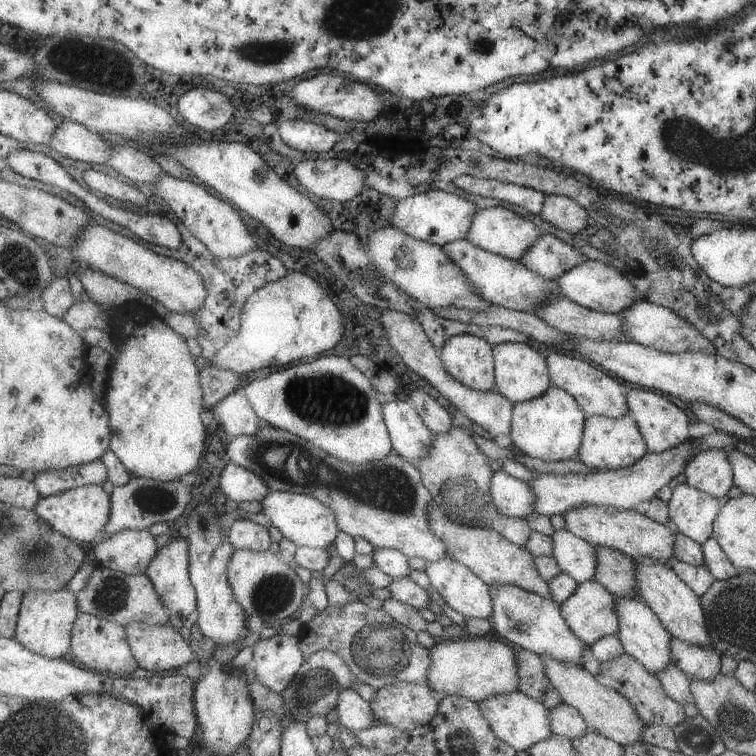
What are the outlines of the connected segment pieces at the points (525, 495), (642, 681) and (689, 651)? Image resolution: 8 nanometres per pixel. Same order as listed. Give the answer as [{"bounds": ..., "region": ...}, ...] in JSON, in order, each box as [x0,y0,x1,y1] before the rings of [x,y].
[{"bounds":[491,471,535,519],"region":[[[502,471],[493,475],[491,496],[503,516],[524,519],[534,512],[535,495],[530,485]]]},{"bounds":[593,652,686,728],"region":[[[625,652],[615,660],[599,662],[598,673],[593,678],[595,678],[595,682],[623,696],[631,704],[631,708],[637,712],[637,716],[643,724],[665,725],[673,728],[686,717],[683,714],[683,706],[665,694],[659,679],[651,672],[647,672],[633,656],[629,656]]]},{"bounds":[669,636,720,680],"region":[[[671,636],[669,650],[670,660],[688,678],[713,680],[720,674],[720,654],[713,647],[703,648],[699,644],[689,644]]]}]

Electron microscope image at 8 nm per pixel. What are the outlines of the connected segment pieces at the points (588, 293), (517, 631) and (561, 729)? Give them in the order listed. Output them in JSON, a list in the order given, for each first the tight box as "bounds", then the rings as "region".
[{"bounds":[555,260,640,315],"region":[[[586,260],[583,264],[563,272],[563,276],[555,278],[555,284],[559,284],[559,288],[562,289],[561,294],[571,302],[594,311],[619,315],[619,312],[640,301],[627,276],[601,261]]]},{"bounds":[490,584,587,666],"region":[[[495,584],[490,586],[490,589],[494,604],[491,626],[508,645],[514,649],[523,648],[539,656],[561,660],[563,664],[582,666],[581,654],[587,645],[583,644],[570,628],[567,628],[560,604],[513,584]]]},{"bounds":[549,702,589,741],"region":[[[559,702],[557,706],[551,708],[549,711],[550,728],[554,734],[563,736],[571,741],[573,738],[583,736],[589,730],[579,712],[568,704]]]}]

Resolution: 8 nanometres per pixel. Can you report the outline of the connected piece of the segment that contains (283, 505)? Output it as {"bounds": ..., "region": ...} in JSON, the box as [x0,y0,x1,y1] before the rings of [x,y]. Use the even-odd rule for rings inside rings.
{"bounds":[262,491,340,549],"region":[[[291,491],[271,492],[263,498],[262,513],[270,520],[272,526],[278,528],[282,536],[298,547],[328,549],[334,544],[340,533],[337,515],[322,500],[314,496],[294,493]]]}

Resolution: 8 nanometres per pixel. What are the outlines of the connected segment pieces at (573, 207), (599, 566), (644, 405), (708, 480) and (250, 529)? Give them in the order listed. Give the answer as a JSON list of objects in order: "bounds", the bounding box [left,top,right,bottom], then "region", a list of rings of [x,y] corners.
[{"bounds":[539,194,587,234],"region":[[[547,194],[539,216],[563,232],[576,234],[587,228],[587,210],[577,201],[563,195]]]},{"bounds":[593,546,637,598],"region":[[[595,546],[595,574],[593,580],[598,582],[616,598],[637,597],[637,587],[633,576],[632,558],[622,552]]]},{"bounds":[625,388,690,454],"region":[[[631,388],[627,389],[625,396],[628,414],[635,421],[648,453],[657,454],[690,439],[687,416],[673,402],[669,402],[666,395],[649,389]]]},{"bounds":[685,449,733,498],"region":[[[725,449],[701,450],[687,461],[685,483],[715,498],[725,496],[733,486],[733,473]]]},{"bounds":[227,519,273,552],"region":[[[237,519],[234,521],[227,535],[231,544],[236,549],[247,549],[255,552],[263,552],[271,548],[273,538],[271,532],[250,519]]]}]

